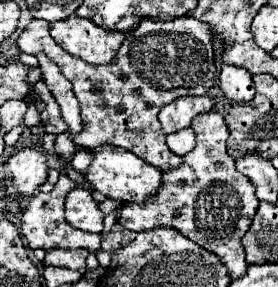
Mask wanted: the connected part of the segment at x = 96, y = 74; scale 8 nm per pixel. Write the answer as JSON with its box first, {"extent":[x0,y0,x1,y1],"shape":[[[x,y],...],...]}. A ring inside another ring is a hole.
{"extent":[17,16,217,170],"shape":[[[183,16],[169,22],[159,20],[141,20],[141,24],[129,32],[123,40],[121,48],[117,50],[113,62],[107,66],[91,66],[83,62],[81,58],[75,58],[67,54],[61,46],[55,44],[55,40],[49,36],[49,22],[45,20],[33,20],[19,36],[17,46],[23,52],[45,52],[61,70],[61,74],[73,84],[73,92],[81,104],[81,118],[85,120],[85,128],[81,136],[77,136],[75,144],[81,144],[85,148],[101,148],[101,146],[119,146],[123,150],[129,150],[137,154],[147,164],[153,164],[161,170],[171,170],[181,166],[181,156],[171,152],[165,144],[165,134],[161,132],[161,124],[157,120],[159,110],[181,96],[205,96],[215,86],[217,68],[213,66],[213,28],[205,22],[195,20],[193,16]]]}

